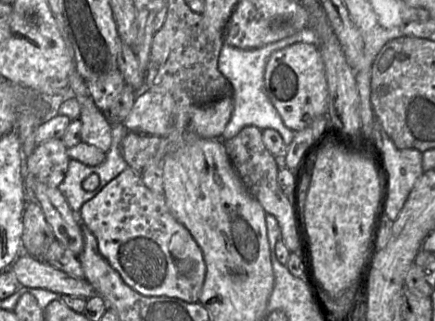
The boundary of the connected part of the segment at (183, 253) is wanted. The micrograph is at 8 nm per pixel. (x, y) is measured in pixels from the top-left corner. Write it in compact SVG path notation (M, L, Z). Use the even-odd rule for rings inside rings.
M131 168L121 172L85 202L77 215L96 238L99 253L132 289L145 296L167 296L198 303L206 275L202 250L189 230L172 216L164 195L155 194L144 185L141 172ZM181 259L192 261L193 267L188 274L178 272L177 263Z

